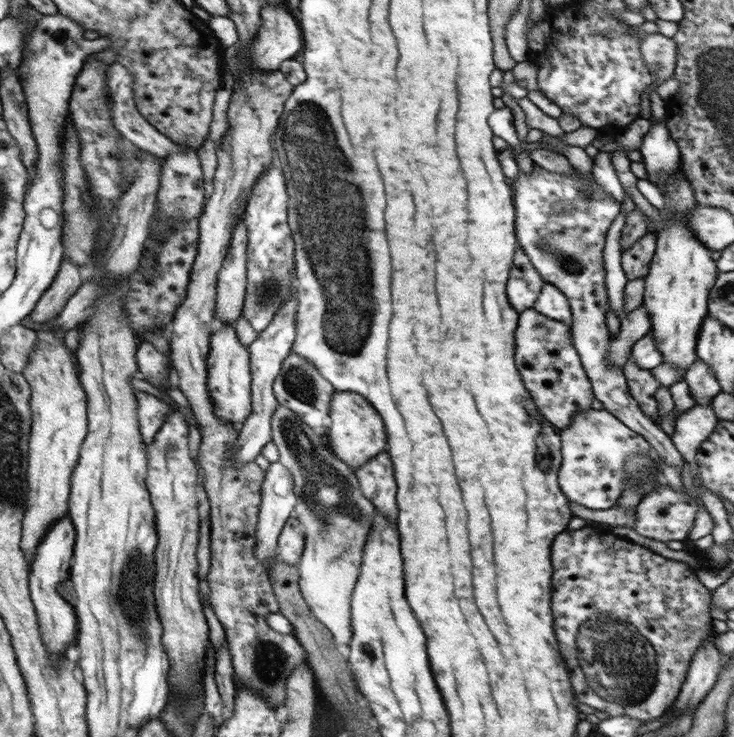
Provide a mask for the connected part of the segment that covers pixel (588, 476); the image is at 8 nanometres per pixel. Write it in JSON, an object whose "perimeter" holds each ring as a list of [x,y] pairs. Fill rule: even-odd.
{"perimeter":[[[607,409],[578,411],[573,414],[570,426],[561,430],[559,487],[569,501],[592,510],[616,506],[622,492],[634,485],[643,498],[660,485],[668,484],[663,473],[667,464],[652,459],[651,454],[654,452],[641,434],[630,430]]]}

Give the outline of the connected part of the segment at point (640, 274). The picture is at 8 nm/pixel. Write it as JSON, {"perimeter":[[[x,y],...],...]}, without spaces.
{"perimeter":[[[646,233],[628,251],[621,254],[621,267],[629,280],[643,278],[649,273],[657,245],[657,235]]]}

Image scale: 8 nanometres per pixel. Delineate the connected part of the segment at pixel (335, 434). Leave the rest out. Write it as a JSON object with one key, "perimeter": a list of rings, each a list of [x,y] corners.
{"perimeter":[[[336,391],[330,402],[331,425],[327,429],[328,446],[331,451],[345,462],[354,472],[359,466],[365,465],[371,458],[387,450],[388,437],[384,430],[384,422],[376,409],[362,398],[360,393]]]}

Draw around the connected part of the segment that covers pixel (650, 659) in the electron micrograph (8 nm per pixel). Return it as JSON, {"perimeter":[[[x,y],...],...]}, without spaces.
{"perimeter":[[[594,526],[582,527],[578,530],[566,530],[558,534],[552,546],[552,614],[554,614],[554,632],[558,640],[558,646],[562,650],[562,658],[570,670],[570,682],[572,690],[578,702],[584,702],[600,712],[605,712],[610,717],[625,714],[638,720],[651,721],[660,718],[677,699],[681,691],[682,684],[686,680],[686,675],[690,669],[690,663],[698,649],[703,646],[705,640],[709,640],[716,635],[713,632],[712,618],[710,614],[710,602],[712,591],[704,587],[698,579],[697,568],[687,562],[678,562],[674,559],[664,558],[660,554],[639,545],[636,542],[625,539],[610,532],[603,533]]]}

